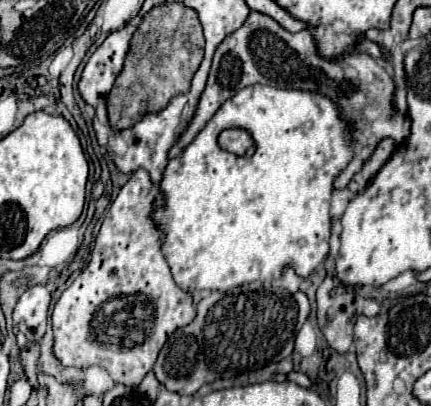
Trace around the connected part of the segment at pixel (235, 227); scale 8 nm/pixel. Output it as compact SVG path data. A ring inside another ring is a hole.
M249 85L241 91L237 91L231 99L227 99L219 111L211 117L211 121L199 131L199 135L183 149L183 153L175 159L171 159L163 171L159 191L161 197L155 201L155 209L151 213L153 225L163 231L163 241L161 241L161 251L173 271L175 283L183 291L229 291L237 285L251 283L251 281L271 281L279 279L281 271L285 267L291 267L299 277L309 277L315 273L315 269L325 261L329 255L329 237L331 237L331 197L333 197L333 181L337 175L347 167L347 163L353 159L353 135L351 135L353 125L341 117L341 109L337 103L333 103L327 95L321 95L317 91L301 91L301 89L279 89L279 87L269 87L269 85ZM227 127L241 127L251 133L255 141L255 155L251 157L237 157L233 153L227 153L219 147L219 133Z

